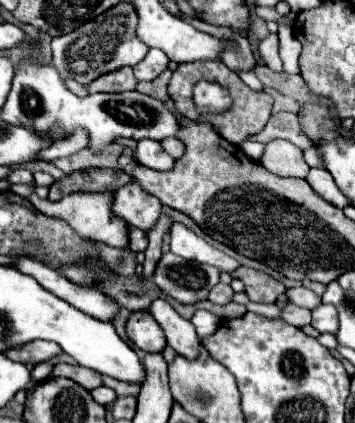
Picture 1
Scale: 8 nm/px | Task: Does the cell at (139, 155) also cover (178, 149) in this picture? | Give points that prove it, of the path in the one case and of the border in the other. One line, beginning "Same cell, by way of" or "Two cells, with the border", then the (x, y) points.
Two cells, with the border (160, 141), (162, 148), (175, 161)

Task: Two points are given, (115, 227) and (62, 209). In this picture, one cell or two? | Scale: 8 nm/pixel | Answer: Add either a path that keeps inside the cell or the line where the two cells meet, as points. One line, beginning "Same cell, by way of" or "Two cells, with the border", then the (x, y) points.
Same cell, by way of (113, 229)

